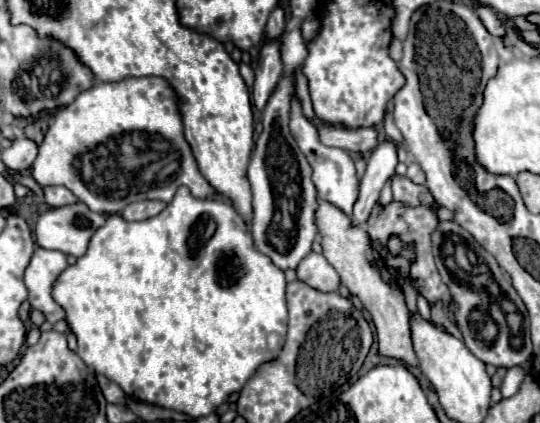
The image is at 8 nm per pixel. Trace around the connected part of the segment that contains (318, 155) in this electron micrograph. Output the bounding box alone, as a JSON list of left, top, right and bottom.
[290,93,358,213]

